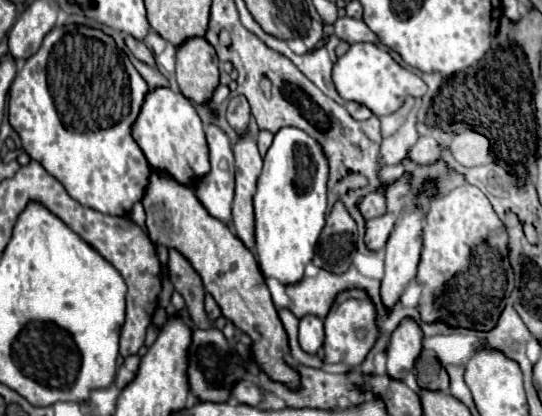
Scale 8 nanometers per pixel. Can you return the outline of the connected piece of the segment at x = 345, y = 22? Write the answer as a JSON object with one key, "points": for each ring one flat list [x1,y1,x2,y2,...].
{"points":[[349,16,337,18,337,22,335,22,335,36,345,40,345,42,349,42,349,44,355,44,355,42,379,44,377,34,373,34,369,30,369,26,365,26,363,20,355,20,355,18,349,18]]}

